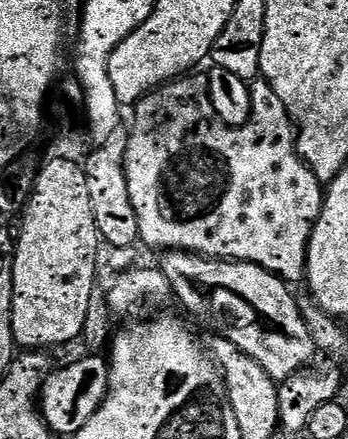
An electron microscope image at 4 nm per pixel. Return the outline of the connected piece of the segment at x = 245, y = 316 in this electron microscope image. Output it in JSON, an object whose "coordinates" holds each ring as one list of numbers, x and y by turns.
{"coordinates":[[169,250,161,256,160,270,168,281,173,298,182,302,186,311,210,319,217,334,223,339,231,339,244,353,257,361,275,381,282,381,305,368,316,355,308,325,298,308,298,299,291,288,278,275,272,274,255,263,241,263,235,259,208,259,205,255,193,255,190,251]]}

